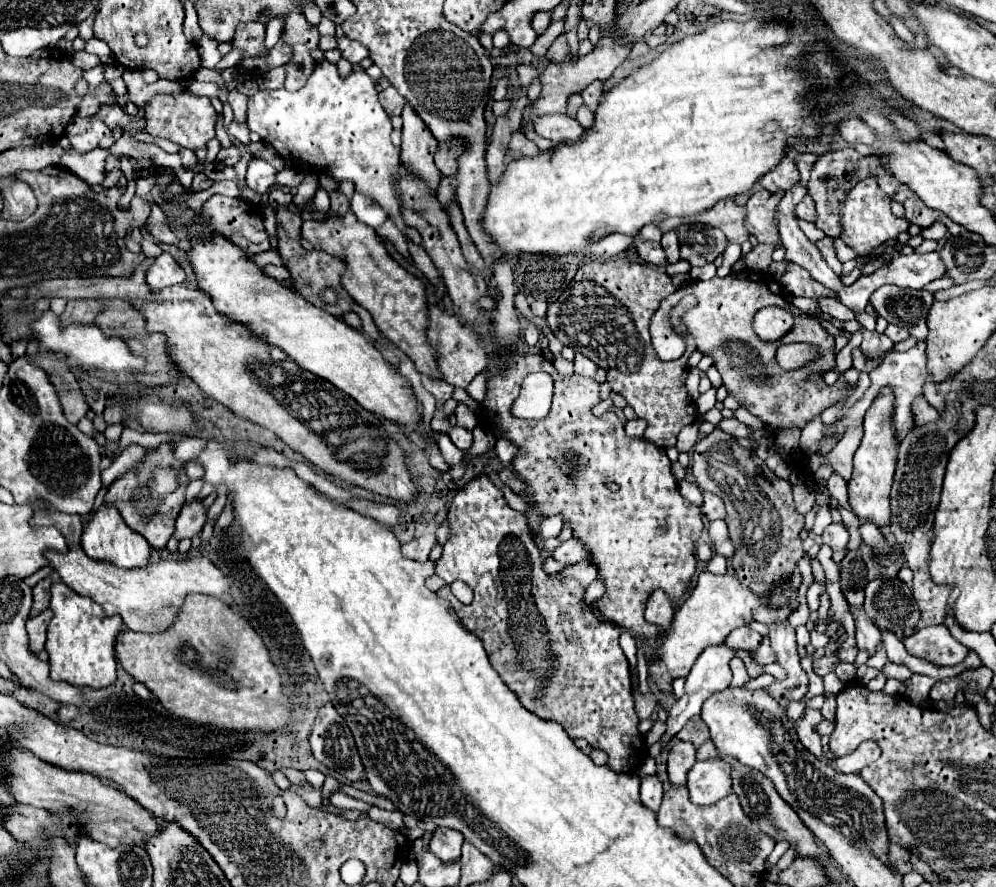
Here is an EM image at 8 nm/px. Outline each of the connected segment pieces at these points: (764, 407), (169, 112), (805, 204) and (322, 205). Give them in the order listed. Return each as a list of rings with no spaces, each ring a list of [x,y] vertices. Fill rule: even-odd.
[[[739,271],[727,275],[725,279],[715,277],[711,281],[693,281],[693,285],[681,287],[681,293],[693,293],[699,299],[699,305],[689,309],[683,317],[689,333],[697,341],[697,349],[703,355],[713,357],[729,395],[733,395],[737,403],[749,413],[759,417],[773,435],[781,429],[803,429],[827,407],[847,397],[849,383],[843,377],[839,377],[833,387],[829,387],[823,379],[817,383],[809,379],[815,373],[823,375],[835,369],[835,337],[829,335],[817,319],[801,313],[787,297],[783,297],[779,281],[769,273]],[[765,305],[777,305],[789,309],[795,315],[795,327],[787,337],[783,337],[783,341],[761,341],[753,331],[753,317]],[[797,341],[821,347],[821,357],[809,365],[809,369],[785,371],[777,365],[775,351],[783,343]]]
[[[189,91],[179,95],[155,95],[145,103],[145,119],[147,119],[147,133],[169,139],[181,147],[197,149],[207,145],[209,139],[215,137],[215,121],[217,113],[211,107],[211,101],[205,97],[195,97]]]
[[[805,195],[805,199],[797,205],[797,217],[803,219],[803,221],[809,221],[809,223],[815,223],[817,221],[817,213],[815,213],[815,205],[813,205],[813,199],[809,195]]]
[[[318,188],[314,198],[313,205],[306,205],[305,210],[307,211],[319,211],[319,212],[327,212],[330,208],[330,198],[329,194],[325,189]]]

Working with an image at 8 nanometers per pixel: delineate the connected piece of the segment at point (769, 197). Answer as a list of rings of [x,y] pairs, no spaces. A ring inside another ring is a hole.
[[[759,189],[745,205],[747,231],[751,235],[755,235],[759,243],[773,245],[775,249],[781,247],[781,237],[779,237],[779,231],[775,225],[775,211],[777,211],[777,205],[783,199],[783,195],[785,195],[783,191],[769,193],[765,189]]]

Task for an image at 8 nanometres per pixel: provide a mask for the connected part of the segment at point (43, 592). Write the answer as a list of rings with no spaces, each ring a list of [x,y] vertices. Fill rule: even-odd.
[[[45,577],[41,579],[35,587],[33,587],[33,609],[31,609],[31,617],[39,615],[41,611],[45,611],[49,607],[49,599],[51,599],[51,585],[55,583],[55,577]]]

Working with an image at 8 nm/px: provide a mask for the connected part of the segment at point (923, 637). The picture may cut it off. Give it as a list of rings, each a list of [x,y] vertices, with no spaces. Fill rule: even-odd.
[[[945,625],[919,629],[915,635],[905,637],[903,643],[911,655],[927,659],[937,667],[957,665],[967,657],[967,647],[953,639]]]

